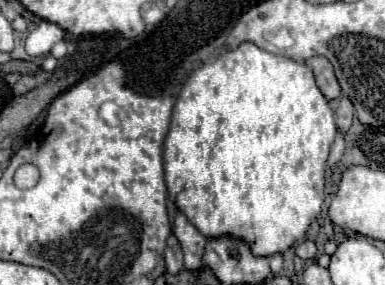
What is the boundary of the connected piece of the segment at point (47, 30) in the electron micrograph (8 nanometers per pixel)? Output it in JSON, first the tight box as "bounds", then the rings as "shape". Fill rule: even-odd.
{"bounds":[26,20,66,56],"shape":[[[44,20],[42,24],[34,26],[32,32],[28,34],[26,52],[30,56],[46,56],[54,44],[64,40],[64,36],[66,36],[66,32],[60,26]]]}

